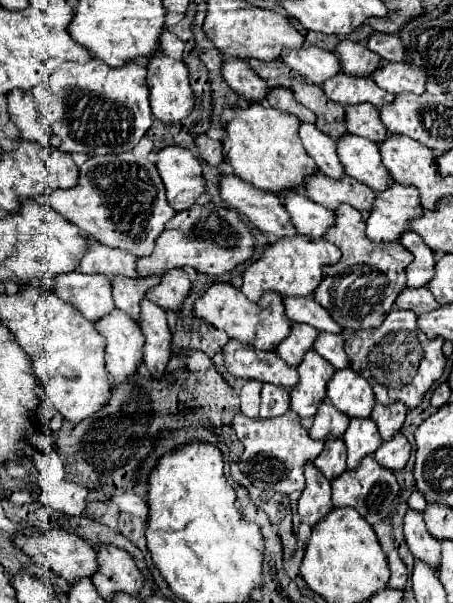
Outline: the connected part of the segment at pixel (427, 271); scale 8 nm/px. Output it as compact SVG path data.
M411 230L405 232L405 236L401 236L399 242L413 254L413 262L405 270L405 274L407 274L407 286L409 288L427 286L427 282L435 274L433 272L433 266L435 266L435 254L433 254L433 250L421 240L421 236L417 236Z

